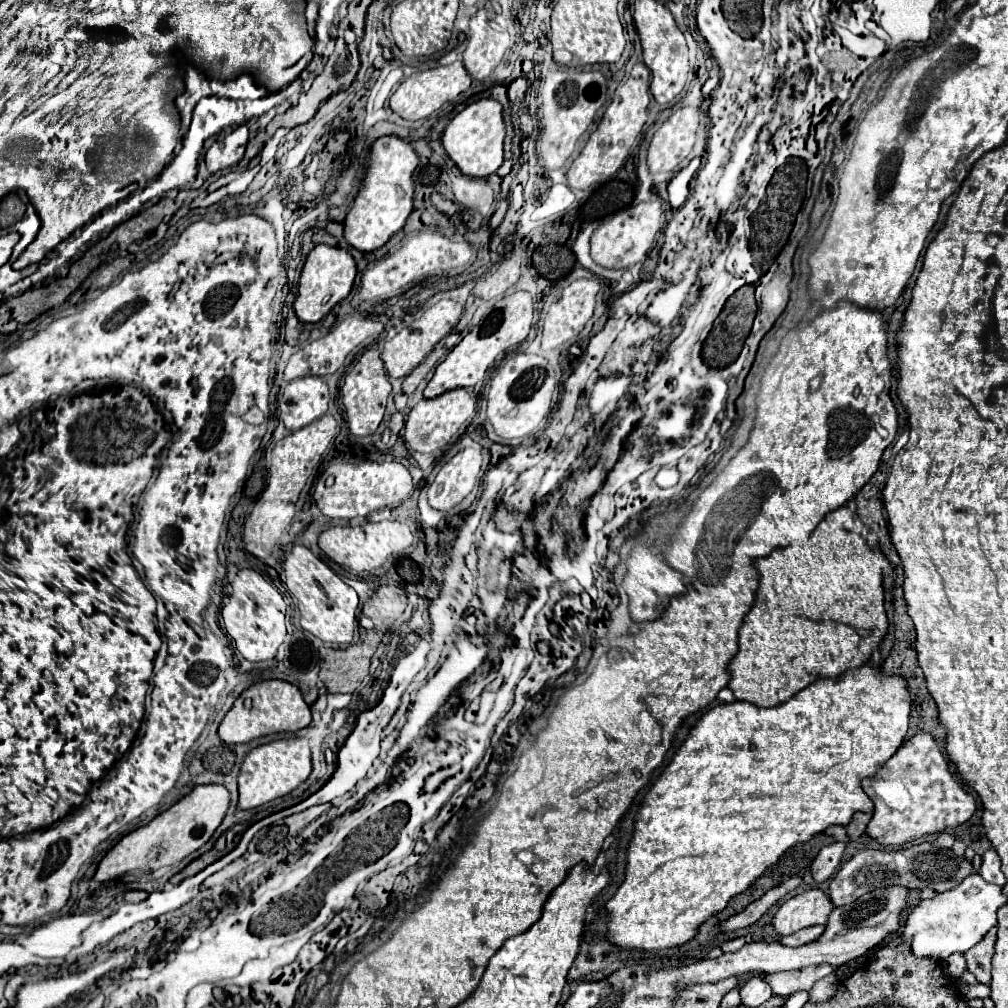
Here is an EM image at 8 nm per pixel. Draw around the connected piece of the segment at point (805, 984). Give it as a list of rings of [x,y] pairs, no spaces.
[[[809,965],[809,967],[797,969],[797,971],[765,975],[765,981],[771,985],[775,995],[787,997],[797,991],[809,991],[815,981],[819,981],[831,973],[835,973],[835,969],[831,965]]]

